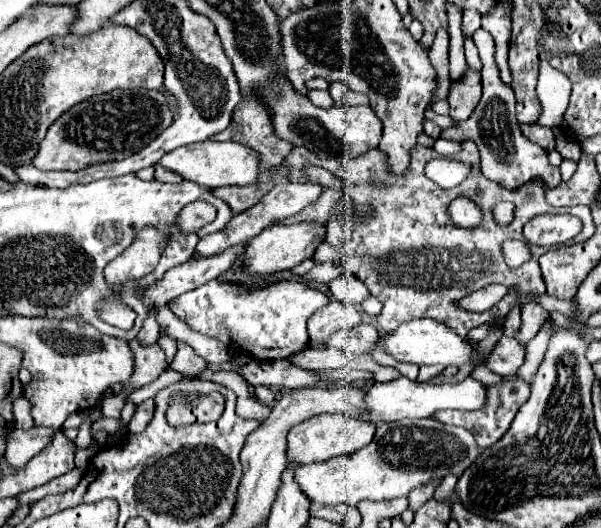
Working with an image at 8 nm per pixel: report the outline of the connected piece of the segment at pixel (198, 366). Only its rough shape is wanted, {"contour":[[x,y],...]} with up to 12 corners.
{"contour":[[178,343],[174,371],[188,379],[206,371],[206,361],[196,351]]}

